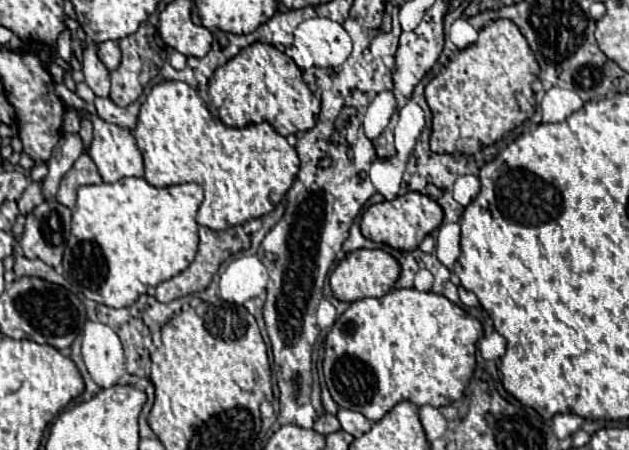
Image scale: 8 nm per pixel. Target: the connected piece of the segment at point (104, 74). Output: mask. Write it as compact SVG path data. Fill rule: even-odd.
M88 42L84 46L84 58L82 58L82 72L86 76L86 84L94 90L96 96L108 96L110 94L110 72L98 58L98 44Z

